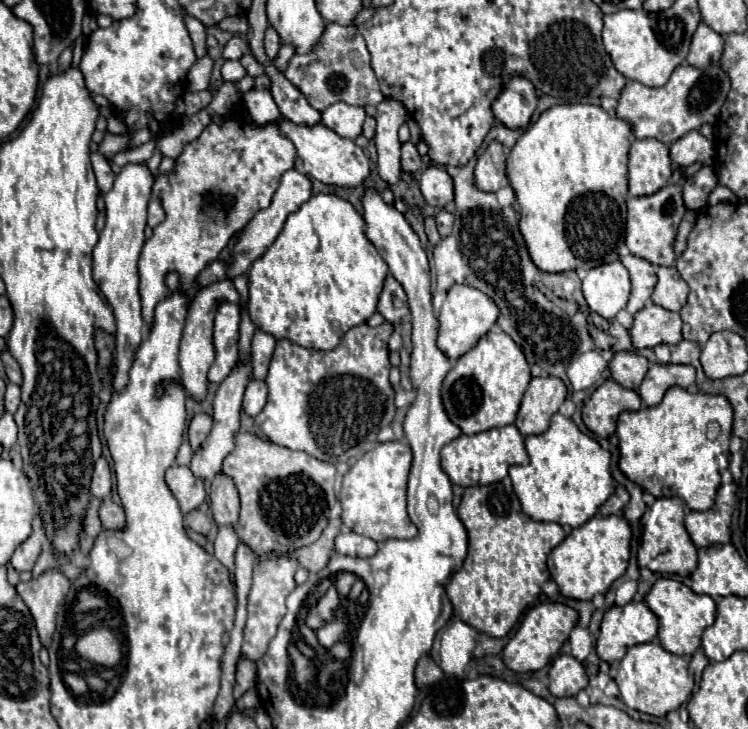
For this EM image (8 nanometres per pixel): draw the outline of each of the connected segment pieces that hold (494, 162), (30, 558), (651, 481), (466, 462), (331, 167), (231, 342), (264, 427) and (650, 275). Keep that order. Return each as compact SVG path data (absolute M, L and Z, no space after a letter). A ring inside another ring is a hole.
M496 140L490 142L484 154L478 156L478 162L474 168L474 186L482 192L498 192L500 188L508 186L504 162L506 162L504 146Z
M36 516L34 520L34 526L32 526L32 534L28 536L28 540L24 544L20 544L16 548L16 552L12 554L12 560L10 560L10 566L16 570L16 572L26 572L26 570L32 570L40 552L42 552L42 540L44 540L44 528L42 528L42 518Z
M670 388L664 400L658 406L650 406L636 412L622 412L618 416L616 428L620 440L620 470L628 476L628 480L636 482L642 490L650 492L656 498L662 496L678 496L686 502L690 510L708 510L714 504L716 490L721 485L721 473L729 466L728 442L732 434L732 408L724 396L708 396L708 394L690 394L684 388ZM710 422L720 424L720 436L710 442L706 438L706 428Z
M512 424L504 428L492 428L474 436L462 434L442 448L442 470L448 474L452 484L464 488L500 482L508 476L508 468L512 464L528 464L528 460L530 458L524 448L524 436Z
M282 118L278 122L278 128L280 128L280 134L288 136L292 140L292 144L296 146L294 168L298 172L302 172L304 176L310 176L310 178L324 182L324 184L346 186L346 188L360 186L364 182L364 178L368 176L370 158L364 154L364 150L360 146L356 146L352 140L338 136L336 132L332 132L324 124L314 124L312 128L308 128L308 126L292 124L292 120Z
M232 302L220 304L214 320L216 360L208 370L208 380L214 384L220 384L238 360L238 324L240 324L240 306Z
M387 321L380 324L378 328L360 324L346 332L338 348L326 350L326 352L308 350L308 348L292 344L290 340L278 340L272 362L270 362L270 370L266 376L268 402L264 410L254 418L256 436L272 444L290 448L290 450L302 450L330 464L352 460L354 456L378 444L376 436L380 430L382 418L390 416L390 422L392 422L396 414L394 388L388 380L388 374L390 374L388 336L392 334L392 330L394 326L388 324Z
M634 254L620 256L620 262L626 266L632 280L632 294L626 310L630 314L636 314L640 308L646 306L646 302L652 296L652 290L656 286L656 266Z

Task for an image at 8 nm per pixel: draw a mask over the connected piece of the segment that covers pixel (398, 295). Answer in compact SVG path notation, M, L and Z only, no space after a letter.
M392 274L386 276L378 302L378 312L392 324L398 324L400 318L408 314L408 296L404 296L404 288L396 284L396 278Z

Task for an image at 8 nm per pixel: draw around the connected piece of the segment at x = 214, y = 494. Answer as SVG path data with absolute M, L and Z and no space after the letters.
M218 474L212 480L210 510L212 510L214 522L218 528L222 528L222 526L236 528L236 520L238 520L238 512L240 512L238 492L236 492L232 480L222 474Z

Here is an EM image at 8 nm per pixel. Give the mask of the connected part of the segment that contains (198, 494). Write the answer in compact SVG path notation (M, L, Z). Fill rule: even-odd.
M170 466L166 476L174 498L180 504L182 514L196 510L206 500L204 480L200 480L198 476L192 476L192 470L188 466Z

